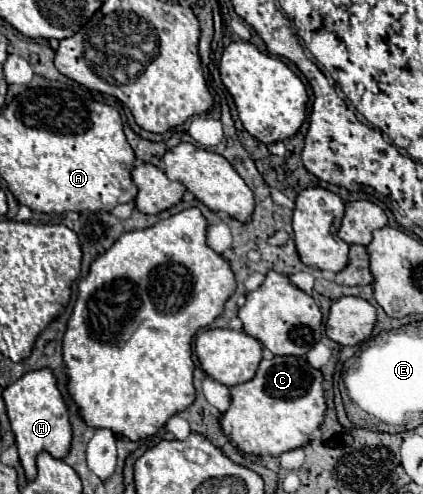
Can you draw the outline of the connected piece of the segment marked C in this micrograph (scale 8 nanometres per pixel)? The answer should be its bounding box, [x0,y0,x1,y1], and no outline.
[220,357,326,457]

